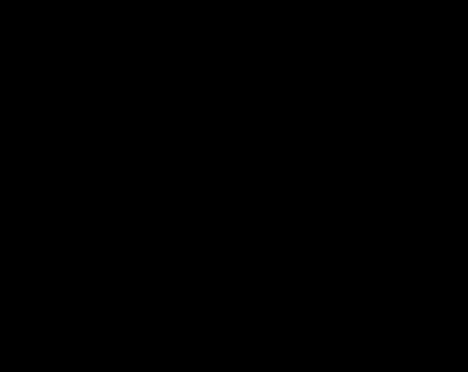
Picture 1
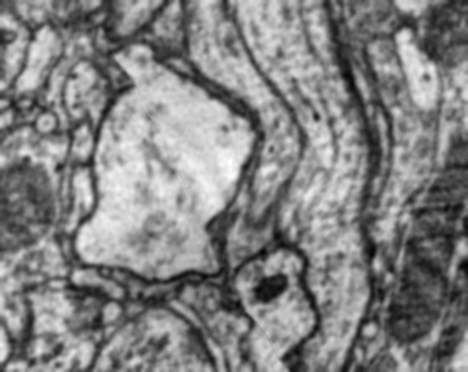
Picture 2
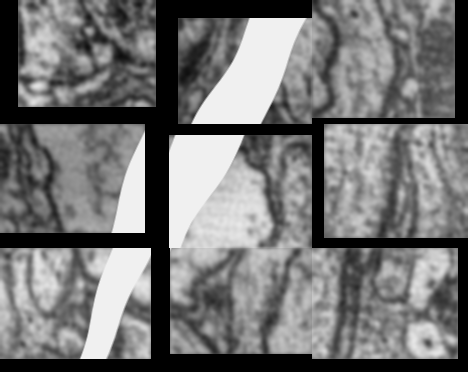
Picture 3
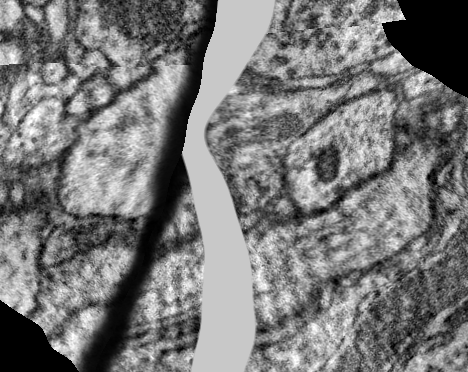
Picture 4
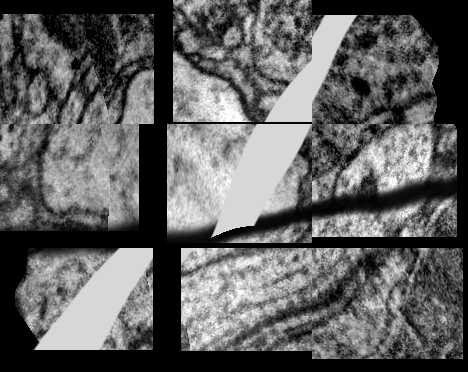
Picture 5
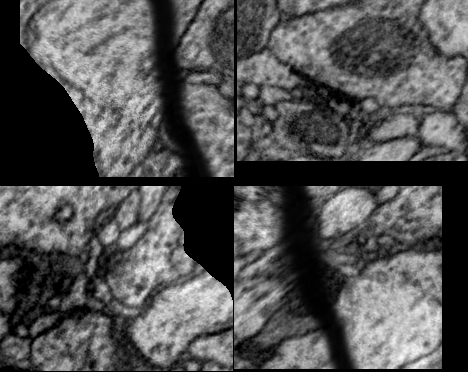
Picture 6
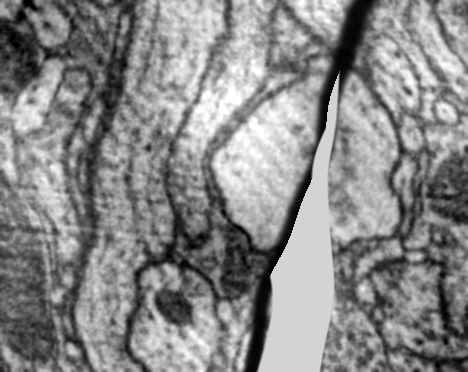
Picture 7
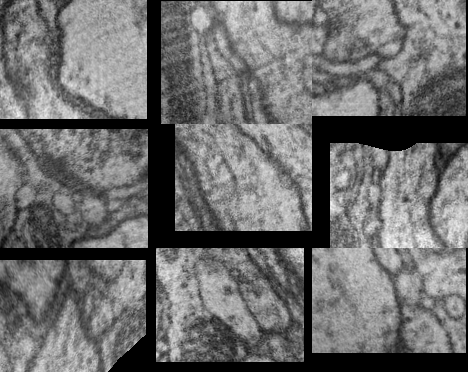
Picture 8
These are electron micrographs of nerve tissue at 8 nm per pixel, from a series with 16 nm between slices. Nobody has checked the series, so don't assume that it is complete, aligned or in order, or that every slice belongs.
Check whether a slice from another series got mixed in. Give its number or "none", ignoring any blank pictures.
6

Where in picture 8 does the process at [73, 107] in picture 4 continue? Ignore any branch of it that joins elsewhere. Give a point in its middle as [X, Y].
[406, 284]

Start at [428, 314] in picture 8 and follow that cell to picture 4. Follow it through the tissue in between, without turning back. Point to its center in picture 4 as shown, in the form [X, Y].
[43, 136]

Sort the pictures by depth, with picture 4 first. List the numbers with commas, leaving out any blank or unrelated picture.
4, 5, 2, 7, 3, 8

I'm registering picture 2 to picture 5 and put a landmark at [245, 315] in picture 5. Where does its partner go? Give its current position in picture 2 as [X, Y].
[321, 47]

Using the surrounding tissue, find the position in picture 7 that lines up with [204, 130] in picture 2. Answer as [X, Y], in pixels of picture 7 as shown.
[255, 159]

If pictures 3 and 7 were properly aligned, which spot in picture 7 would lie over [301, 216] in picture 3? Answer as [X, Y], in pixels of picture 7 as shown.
[185, 174]

